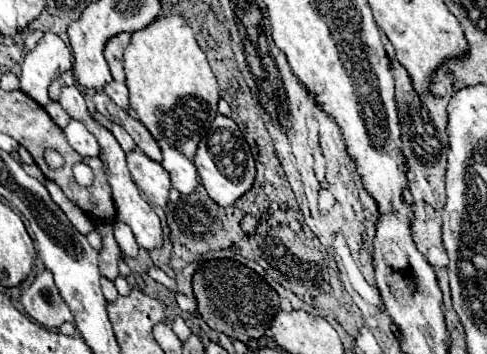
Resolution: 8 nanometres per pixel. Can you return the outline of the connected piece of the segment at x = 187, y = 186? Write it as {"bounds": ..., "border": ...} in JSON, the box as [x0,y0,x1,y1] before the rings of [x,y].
{"bounds":[161,148,199,194],"border":[[[175,148],[163,150],[161,164],[171,174],[171,182],[173,182],[175,190],[179,190],[181,194],[191,194],[197,188],[197,184],[199,184],[197,168],[179,150],[175,150]]]}

